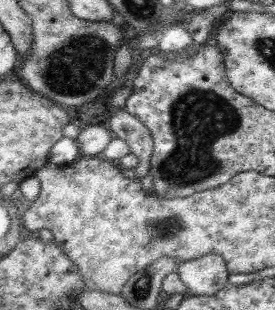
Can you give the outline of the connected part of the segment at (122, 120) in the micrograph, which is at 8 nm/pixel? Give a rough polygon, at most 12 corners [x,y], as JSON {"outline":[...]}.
{"outline":[[118,108],[109,119],[113,137],[139,158],[135,180],[150,174],[153,138],[133,114]]}

